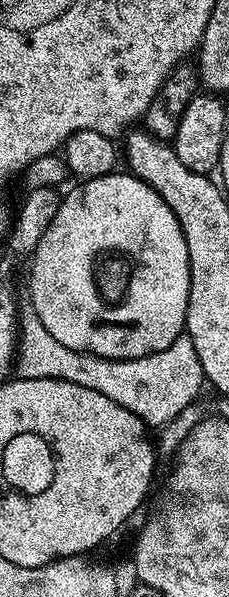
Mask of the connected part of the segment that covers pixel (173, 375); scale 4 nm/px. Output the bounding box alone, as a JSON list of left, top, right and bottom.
[16,310,205,428]

